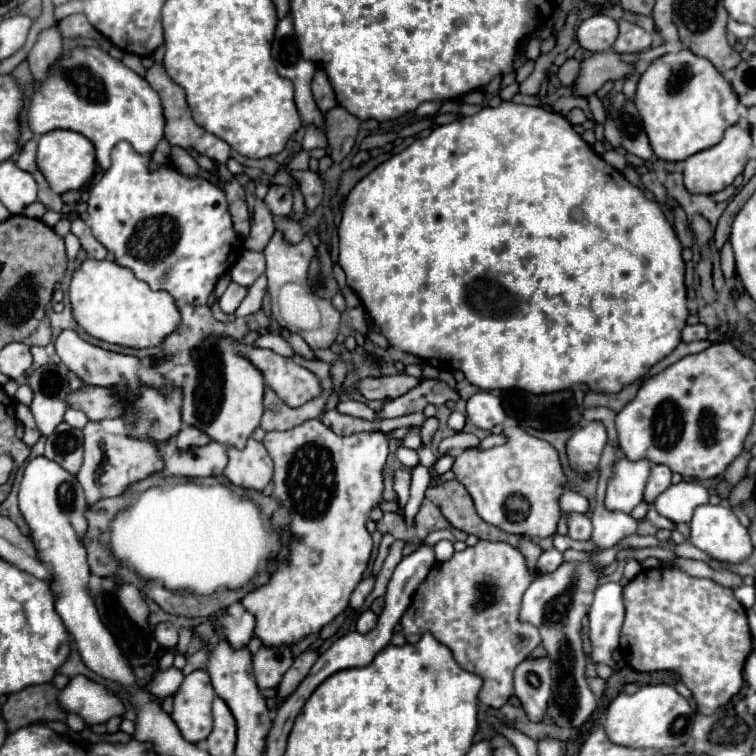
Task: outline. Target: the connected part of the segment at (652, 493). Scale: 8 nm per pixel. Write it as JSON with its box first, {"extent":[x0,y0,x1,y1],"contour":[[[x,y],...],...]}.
{"extent":[644,465,672,503],"contour":[[[654,465],[644,489],[644,501],[654,503],[656,497],[670,487],[670,479],[672,479],[672,471],[666,465]]]}

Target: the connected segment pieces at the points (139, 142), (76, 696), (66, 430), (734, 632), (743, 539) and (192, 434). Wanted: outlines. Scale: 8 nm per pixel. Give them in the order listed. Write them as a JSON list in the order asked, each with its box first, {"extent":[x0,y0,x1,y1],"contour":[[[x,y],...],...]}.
[{"extent":[28,47,164,169],"contour":[[[84,47],[74,49],[70,57],[62,57],[52,69],[42,87],[34,93],[28,107],[28,123],[34,135],[44,135],[56,129],[70,129],[82,133],[96,147],[96,163],[102,169],[110,167],[110,151],[118,141],[128,141],[136,153],[150,155],[160,139],[164,137],[164,107],[160,103],[160,95],[150,87],[150,83],[128,69],[122,61],[112,59],[100,47]]]},{"extent":[58,675,124,725],"contour":[[[84,675],[72,677],[62,689],[58,701],[66,711],[78,713],[88,725],[106,723],[110,717],[124,713],[120,699],[112,697],[104,685],[94,683]]]},{"extent":[46,423,84,475],"contour":[[[60,423],[56,431],[46,439],[48,459],[60,463],[68,473],[76,475],[80,471],[80,463],[84,459],[84,435],[82,429],[70,427],[68,423]]]},{"extent":[620,569,752,715],"contour":[[[646,569],[624,587],[626,619],[620,637],[620,655],[636,671],[676,671],[682,683],[692,691],[698,713],[712,715],[726,705],[744,685],[744,663],[752,651],[752,635],[746,609],[734,597],[730,587],[710,579],[690,577],[680,569]]]},{"extent":[690,503,754,565],"contour":[[[710,503],[708,505],[700,505],[694,511],[694,517],[690,521],[690,543],[694,547],[706,551],[714,559],[724,561],[724,563],[732,563],[732,565],[746,561],[754,551],[750,535],[748,535],[748,529],[740,525],[736,515],[730,509],[722,507],[722,505],[710,505]]]},{"extent":[176,425,210,449],"contour":[[[184,425],[180,429],[180,433],[176,435],[176,443],[178,443],[178,449],[188,449],[188,447],[200,447],[200,445],[206,445],[210,443],[208,435],[204,435],[204,431],[200,431],[198,427],[188,427]]]}]

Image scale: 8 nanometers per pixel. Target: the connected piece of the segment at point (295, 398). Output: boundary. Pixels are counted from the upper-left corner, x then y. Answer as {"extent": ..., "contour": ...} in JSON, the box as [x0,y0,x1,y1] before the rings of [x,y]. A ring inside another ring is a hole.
{"extent":[246,349,320,407],"contour":[[[252,349],[246,357],[262,371],[266,385],[290,407],[300,407],[320,395],[320,379],[290,357],[282,357],[270,349]]]}

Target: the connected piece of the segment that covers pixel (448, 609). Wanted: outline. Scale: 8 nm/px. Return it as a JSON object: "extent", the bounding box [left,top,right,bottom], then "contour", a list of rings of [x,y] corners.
{"extent":[402,541,540,707],"contour":[[[478,541],[474,547],[466,547],[464,551],[456,551],[452,559],[444,563],[436,563],[424,583],[418,587],[418,591],[412,597],[410,607],[402,615],[402,633],[406,635],[408,643],[416,643],[418,637],[426,631],[430,631],[440,643],[444,643],[454,659],[460,663],[460,667],[468,669],[470,673],[476,673],[482,677],[484,685],[480,689],[478,699],[488,707],[502,707],[512,691],[512,675],[514,669],[540,645],[540,631],[532,627],[532,623],[522,623],[518,619],[520,613],[520,599],[524,591],[530,587],[532,579],[540,575],[538,571],[530,571],[526,565],[524,555],[514,549],[508,543],[502,541]]]}

